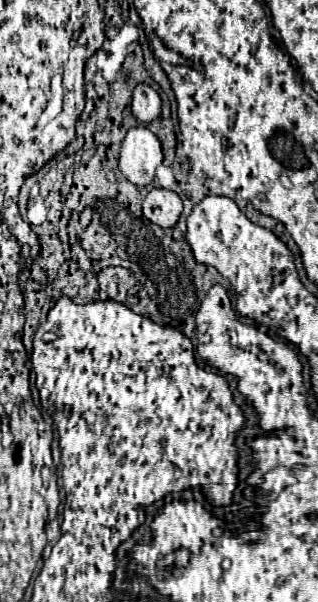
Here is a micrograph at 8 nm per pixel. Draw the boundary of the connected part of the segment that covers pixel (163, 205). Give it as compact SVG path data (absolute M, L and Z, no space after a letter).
M153 188L143 200L143 216L161 228L173 228L181 210L181 198L173 190Z

